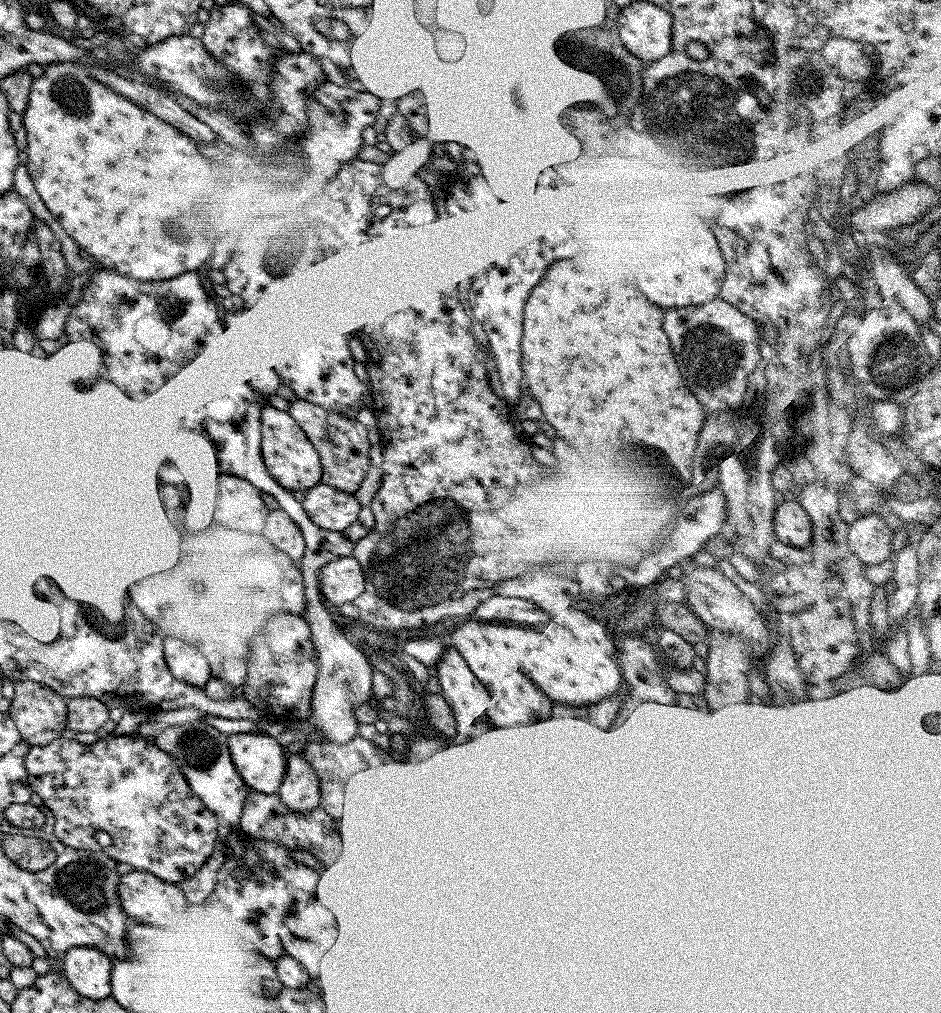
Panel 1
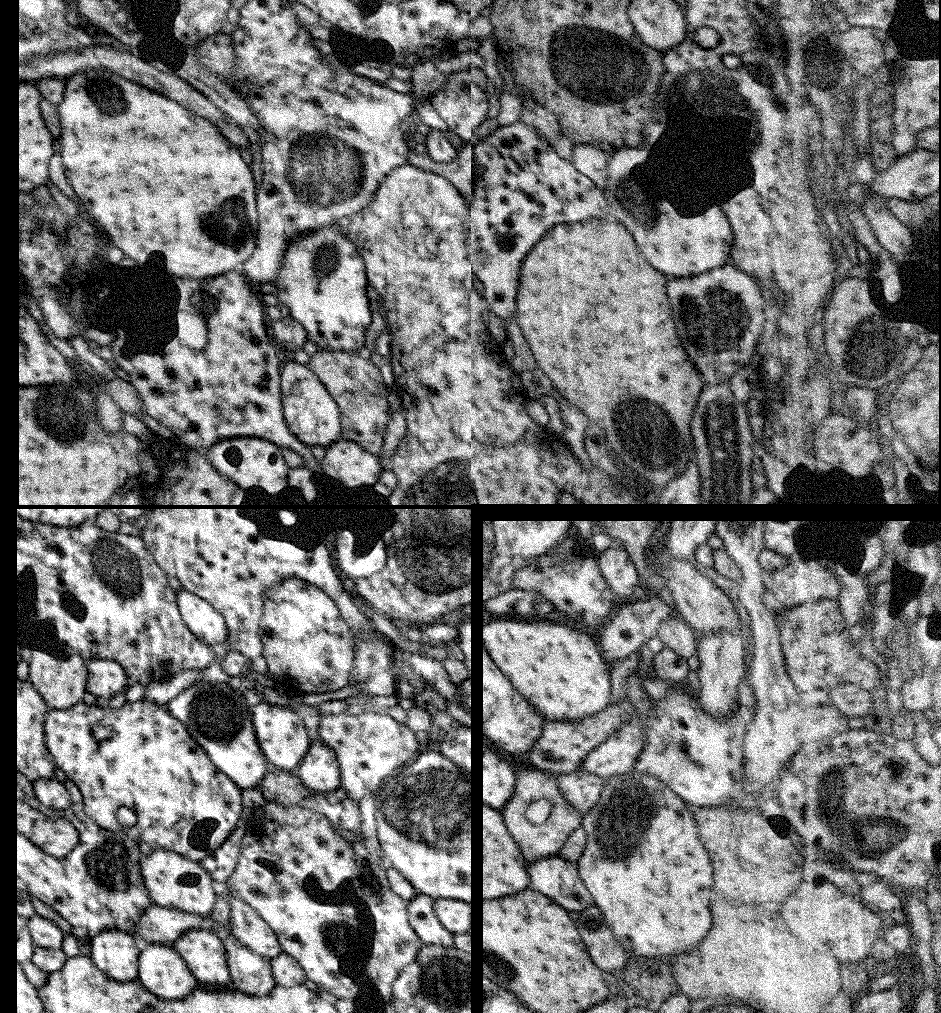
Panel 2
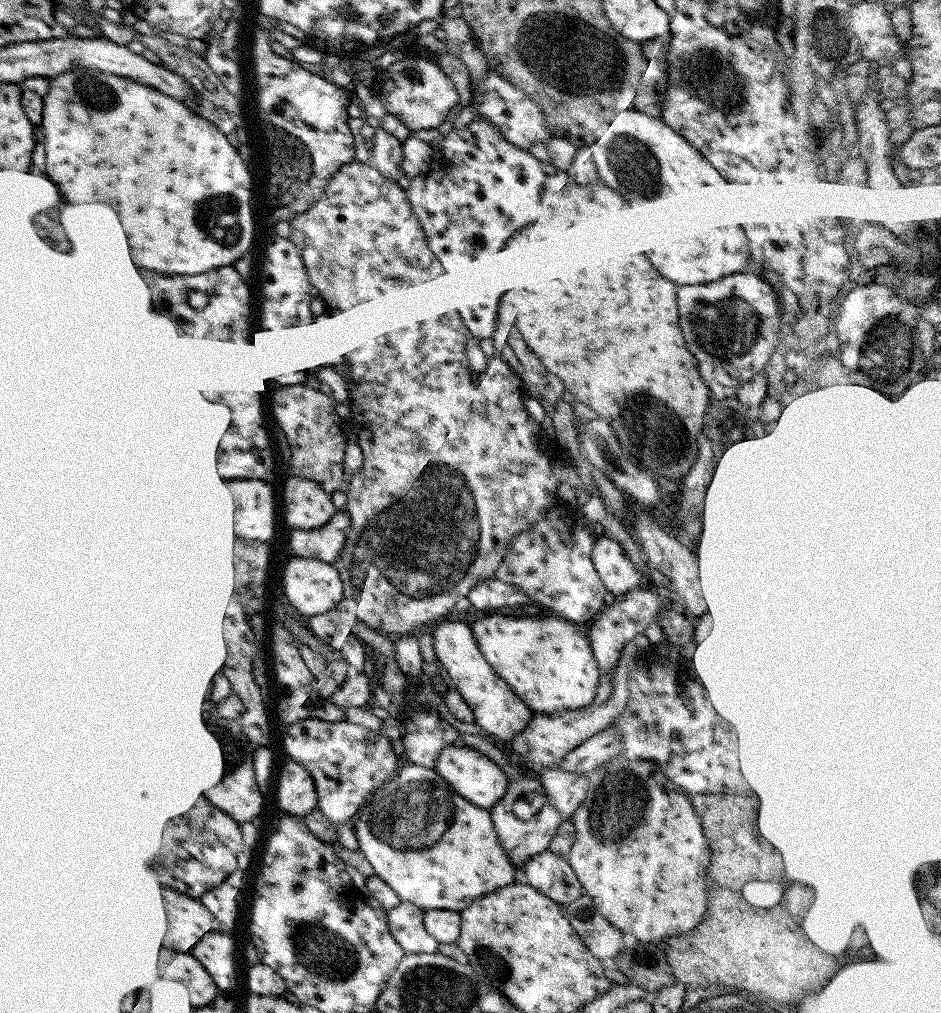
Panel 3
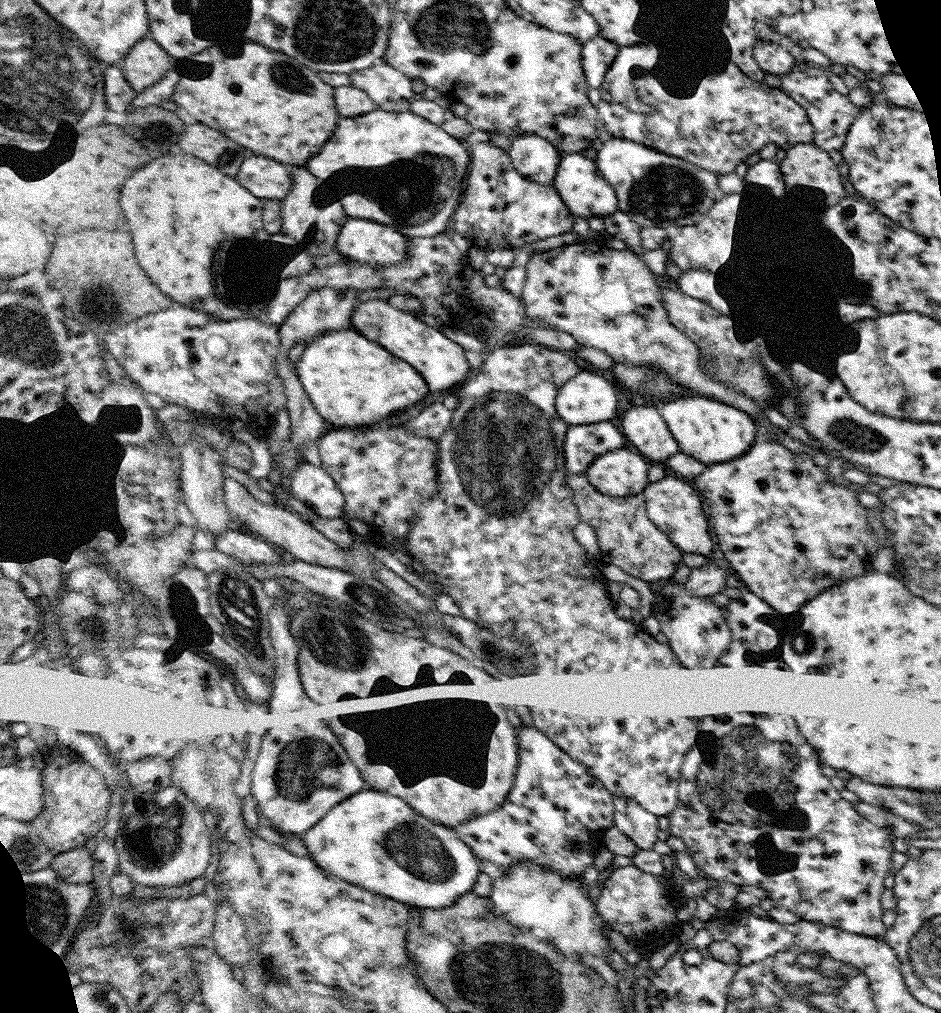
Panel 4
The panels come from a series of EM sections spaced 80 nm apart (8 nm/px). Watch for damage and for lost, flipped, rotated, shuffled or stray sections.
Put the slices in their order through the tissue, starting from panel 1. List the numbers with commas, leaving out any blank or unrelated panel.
1, 2, 3, 4

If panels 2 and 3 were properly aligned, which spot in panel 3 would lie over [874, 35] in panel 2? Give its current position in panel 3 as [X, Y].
[881, 13]

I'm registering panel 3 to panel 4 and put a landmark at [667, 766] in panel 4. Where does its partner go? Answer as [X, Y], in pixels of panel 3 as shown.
[335, 208]

